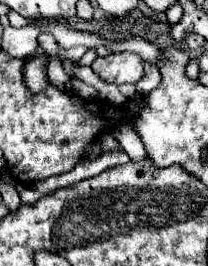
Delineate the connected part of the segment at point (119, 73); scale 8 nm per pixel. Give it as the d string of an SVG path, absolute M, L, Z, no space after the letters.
M112 53L106 57L98 57L92 65L92 71L114 85L136 83L142 79L142 59L134 53Z

